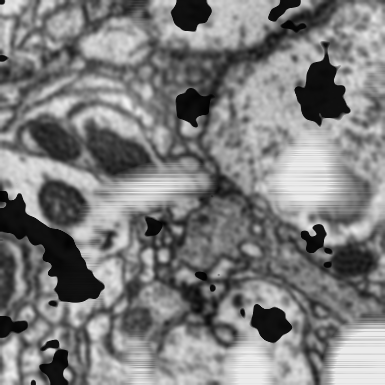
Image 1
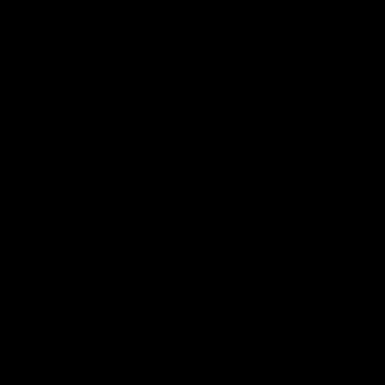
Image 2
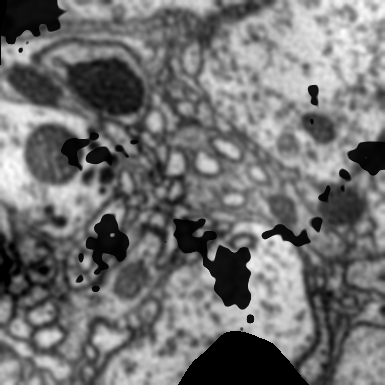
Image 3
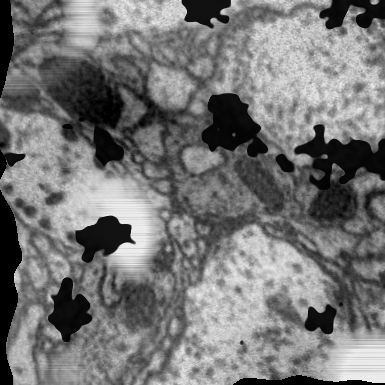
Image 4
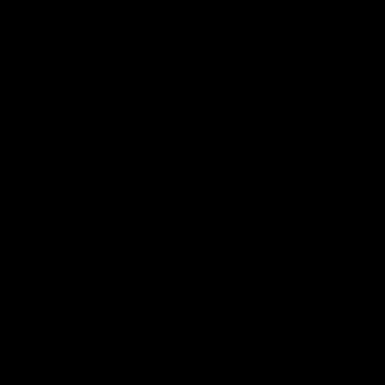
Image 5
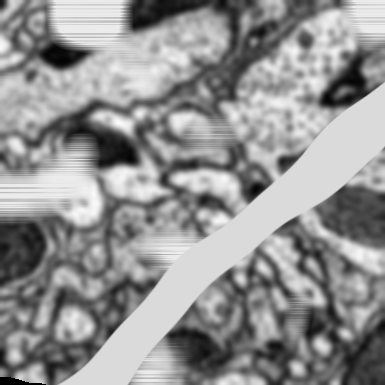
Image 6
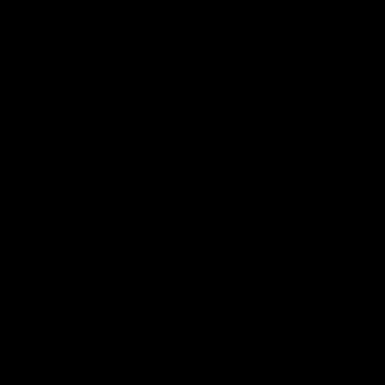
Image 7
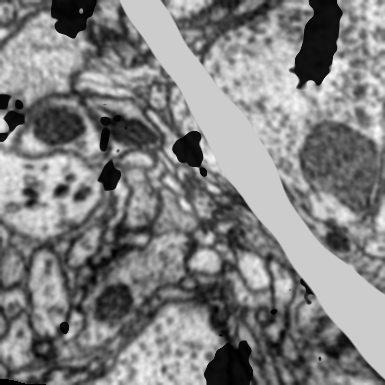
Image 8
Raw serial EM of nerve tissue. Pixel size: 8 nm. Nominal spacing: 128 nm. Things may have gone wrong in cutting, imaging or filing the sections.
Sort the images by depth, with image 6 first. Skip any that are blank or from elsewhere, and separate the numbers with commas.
6, 8, 1, 3, 4

